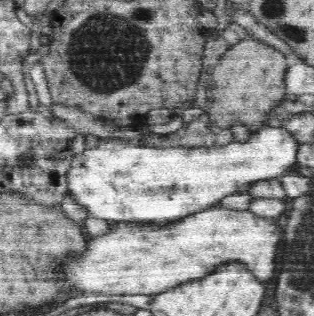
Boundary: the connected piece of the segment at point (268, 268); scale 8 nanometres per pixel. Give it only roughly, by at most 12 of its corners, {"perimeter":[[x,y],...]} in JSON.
{"perimeter":[[216,205],[117,223],[65,262],[79,294],[151,295],[223,263],[273,276],[275,219]]}

